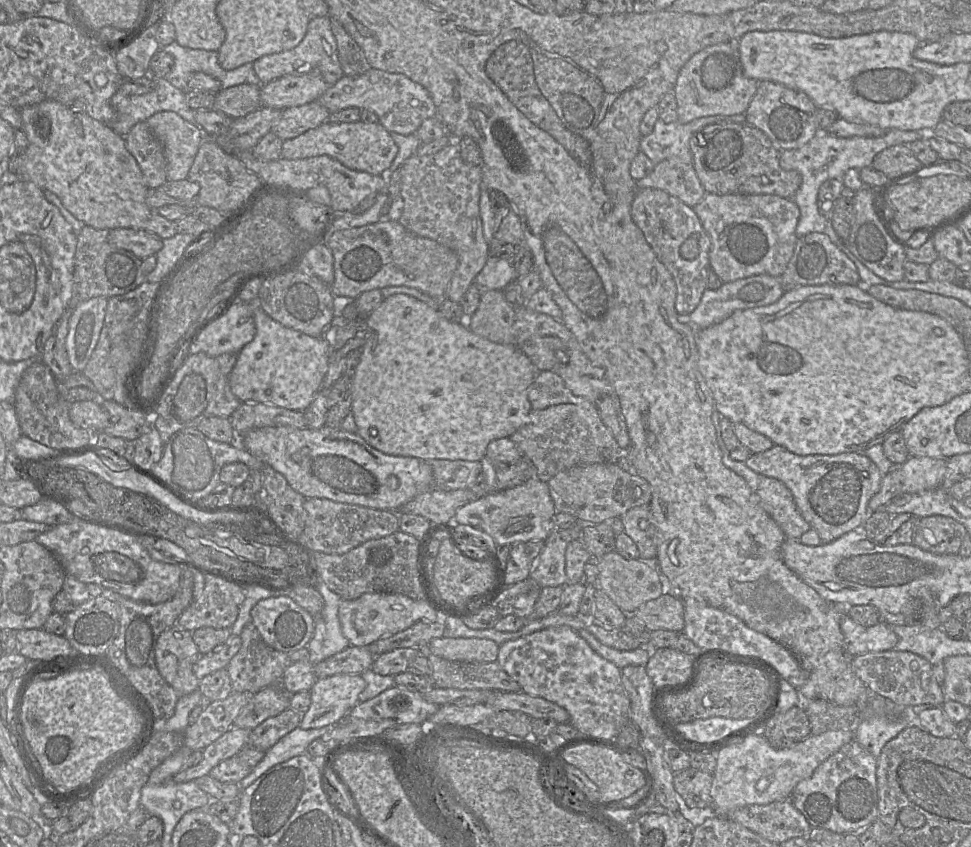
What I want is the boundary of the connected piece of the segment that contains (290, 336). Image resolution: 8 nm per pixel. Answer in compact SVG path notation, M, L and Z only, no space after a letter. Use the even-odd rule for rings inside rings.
M254 307L256 334L238 353L229 376L232 393L242 403L264 403L304 411L322 387L329 367L326 343L273 320L261 307Z

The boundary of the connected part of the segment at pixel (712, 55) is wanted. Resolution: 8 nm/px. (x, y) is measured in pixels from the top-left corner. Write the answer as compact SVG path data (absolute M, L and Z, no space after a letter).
M738 42L708 46L694 54L681 68L674 87L680 123L706 116L733 116L745 113L756 94L759 81L745 76Z

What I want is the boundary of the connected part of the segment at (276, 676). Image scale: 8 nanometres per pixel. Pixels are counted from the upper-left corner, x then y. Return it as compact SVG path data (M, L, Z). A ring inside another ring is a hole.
M253 622L244 626L240 638L241 648L227 666L233 692L257 693L265 687L281 682L284 671L292 664L301 660L309 660L307 647L294 652L282 652L268 646Z

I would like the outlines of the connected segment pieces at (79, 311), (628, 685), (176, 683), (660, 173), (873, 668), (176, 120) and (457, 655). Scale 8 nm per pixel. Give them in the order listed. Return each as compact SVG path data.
M95 297L80 303L74 310L66 338L66 348L73 371L82 372L99 340L104 325L108 299Z
M628 665L621 669L621 681L630 700L630 721L647 736L665 747L678 747L659 723L655 712L656 690L645 666Z
M176 624L165 629L157 639L155 653L159 673L179 697L199 688L200 680L194 674L193 665L201 654L192 632Z
M677 158L662 160L653 171L641 180L636 181L637 190L656 188L678 198L694 208L706 194L693 164L679 161Z
M891 649L861 654L853 658L853 670L872 691L899 706L930 704L942 707L946 701L943 688L936 680L930 662L912 652Z
M172 111L157 112L145 122L163 147L167 181L186 179L206 138L202 129Z
M447 638L432 639L426 647L430 654L449 661L465 663L488 663L497 661L499 645L484 638Z

